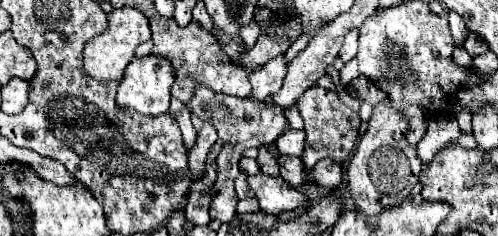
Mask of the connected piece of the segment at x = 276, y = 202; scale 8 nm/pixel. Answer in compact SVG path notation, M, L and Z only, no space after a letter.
M257 174L257 176L247 176L247 182L261 200L261 210L269 214L291 212L309 202L309 196L305 192L297 192L281 176L273 178L267 174Z

